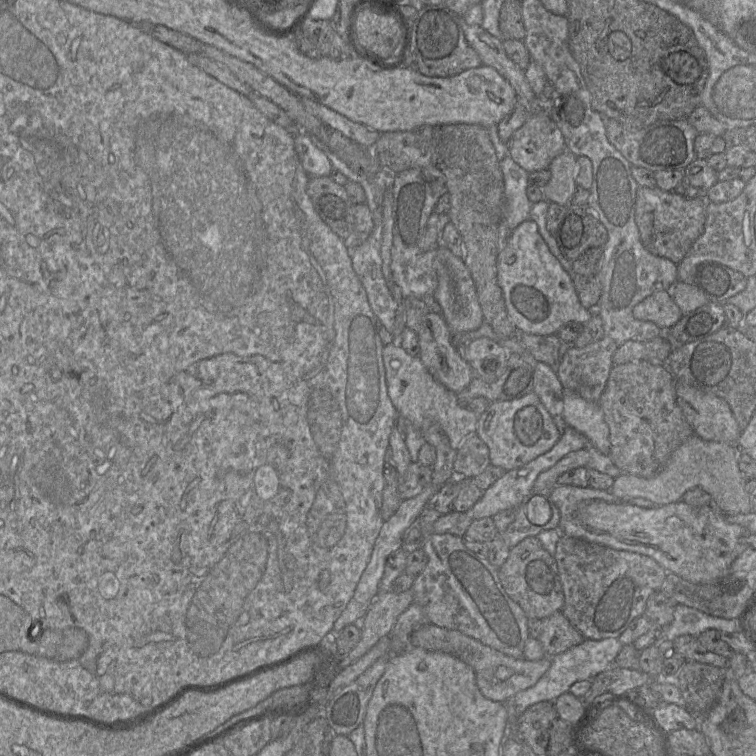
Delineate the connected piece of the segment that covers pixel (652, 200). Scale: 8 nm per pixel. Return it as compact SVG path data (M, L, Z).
M639 187L636 194L635 222L644 247L652 254L679 264L695 240L703 233L707 217L707 201L690 199L654 188Z

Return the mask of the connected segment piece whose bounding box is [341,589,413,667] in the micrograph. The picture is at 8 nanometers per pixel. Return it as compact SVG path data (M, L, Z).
M409 589L401 593L389 590L379 592L373 599L359 624L360 639L356 646L342 659L342 667L348 666L363 656L379 639L388 636L399 615L413 603Z

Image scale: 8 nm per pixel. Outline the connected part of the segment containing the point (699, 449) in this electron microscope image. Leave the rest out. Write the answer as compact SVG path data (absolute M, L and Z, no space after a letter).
M693 434L672 452L663 469L654 477L642 478L622 473L615 478L610 492L617 498L644 498L656 506L682 500L690 489L700 487L712 499L712 504L725 515L751 512L751 495L744 486L744 476L738 467L741 450L725 442L705 441Z

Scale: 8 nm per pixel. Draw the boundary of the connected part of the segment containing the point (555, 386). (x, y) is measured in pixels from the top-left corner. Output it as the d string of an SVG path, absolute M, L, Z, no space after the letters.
M538 362L534 370L534 392L552 417L560 417L563 409L563 386L549 365Z

